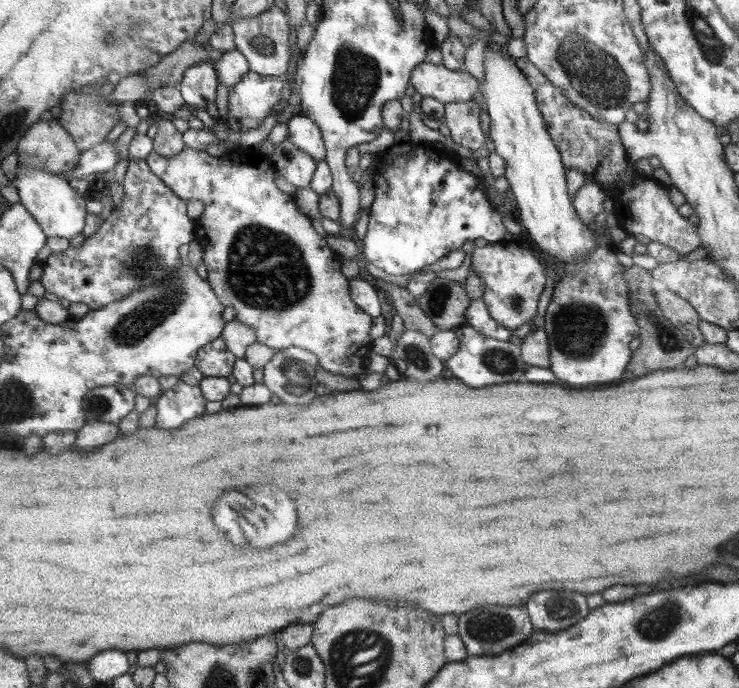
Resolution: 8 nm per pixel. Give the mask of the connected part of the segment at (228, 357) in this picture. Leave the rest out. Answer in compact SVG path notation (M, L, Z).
M216 338L204 348L198 350L194 358L194 366L202 372L203 376L227 378L233 374L233 366L237 359L227 348L223 338Z

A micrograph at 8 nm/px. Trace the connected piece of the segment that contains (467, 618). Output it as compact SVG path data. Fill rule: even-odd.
M500 606L500 618L484 614L480 610L472 610L458 617L458 635L465 644L467 656L481 657L500 655L525 641L532 634L533 622L528 618L526 608L520 606Z

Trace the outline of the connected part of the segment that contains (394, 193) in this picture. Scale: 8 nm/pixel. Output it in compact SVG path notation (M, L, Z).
M398 144L380 153L374 165L372 179L375 185L375 199L369 207L369 223L361 252L370 264L392 276L406 276L422 270L424 266L442 260L448 252L462 248L466 241L484 238L488 243L504 240L508 234L502 216L492 208L484 192L484 180L480 182L472 173L458 168L456 164L442 158L435 150L422 148L422 144Z

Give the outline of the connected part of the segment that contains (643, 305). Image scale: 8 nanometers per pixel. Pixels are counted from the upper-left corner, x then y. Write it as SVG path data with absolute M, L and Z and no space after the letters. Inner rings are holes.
M638 265L626 267L626 282L629 283L629 298L632 300L632 311L637 316L638 326L641 327L641 343L634 350L633 360L629 362L628 371L622 377L622 380L630 380L630 378L640 378L656 372L657 370L666 370L679 368L682 366L688 356L695 353L696 348L693 343L686 340L685 334L670 322L666 314L658 304L657 294L654 293L650 282L653 275L651 271L640 268Z

